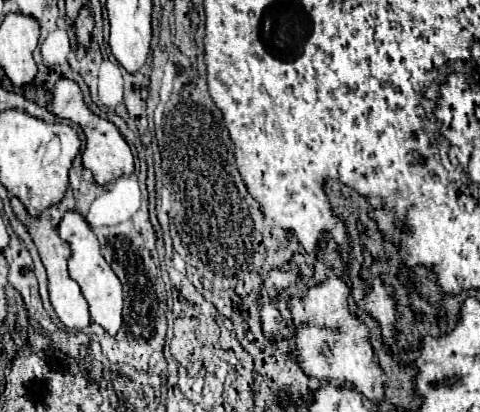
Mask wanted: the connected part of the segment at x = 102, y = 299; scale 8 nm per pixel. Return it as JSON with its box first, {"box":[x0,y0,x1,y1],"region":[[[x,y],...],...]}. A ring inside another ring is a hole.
{"box":[58,211,122,337],"region":[[[76,211],[64,213],[64,217],[58,225],[58,233],[60,233],[62,241],[66,241],[70,245],[68,273],[80,285],[80,289],[82,289],[88,305],[90,305],[92,323],[100,325],[108,335],[114,337],[118,327],[122,325],[122,285],[118,283],[118,277],[110,269],[110,265],[102,259],[100,243],[96,239],[96,235],[92,233],[90,225],[82,219],[82,215]]]}

